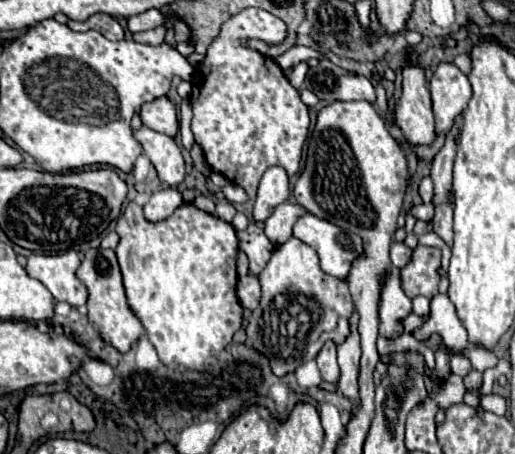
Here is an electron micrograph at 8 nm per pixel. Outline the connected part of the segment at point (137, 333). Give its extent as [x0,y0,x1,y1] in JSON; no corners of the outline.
[76,248,144,354]

